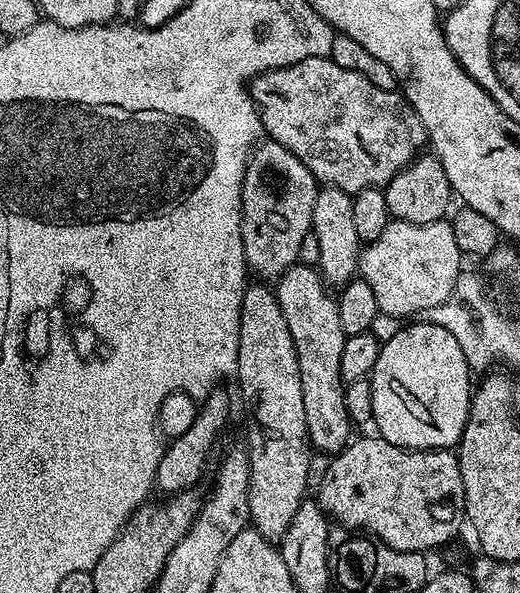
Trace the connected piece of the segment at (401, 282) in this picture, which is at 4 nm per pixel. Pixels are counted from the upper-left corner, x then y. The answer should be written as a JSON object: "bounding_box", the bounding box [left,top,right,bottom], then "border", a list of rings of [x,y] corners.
{"bounding_box":[358,220,461,320],"border":[[[393,220],[377,240],[362,247],[358,273],[367,281],[369,288],[373,288],[379,313],[407,320],[418,316],[422,309],[445,301],[457,284],[461,271],[459,261],[461,255],[450,221],[409,224]]]}

